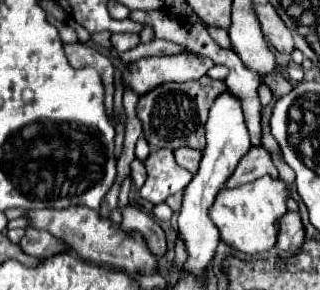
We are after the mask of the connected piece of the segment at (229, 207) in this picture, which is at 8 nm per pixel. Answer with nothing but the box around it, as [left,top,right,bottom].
[210,177,290,255]

